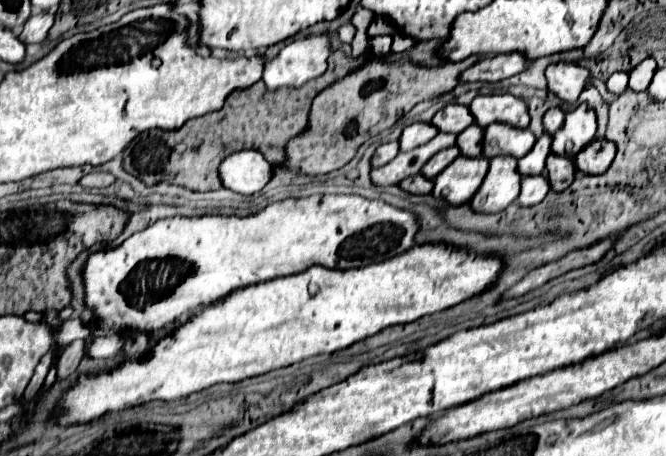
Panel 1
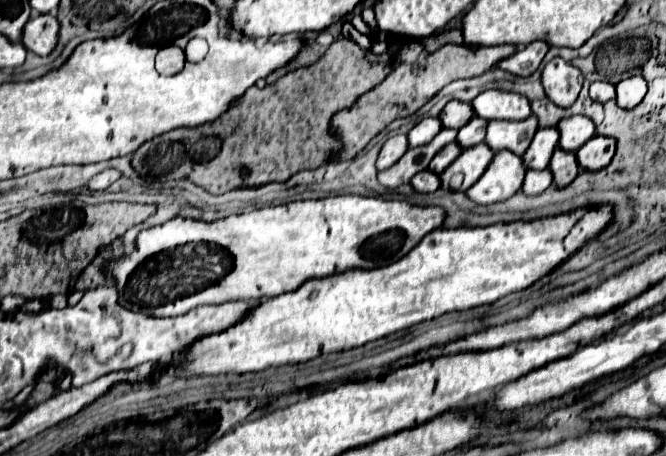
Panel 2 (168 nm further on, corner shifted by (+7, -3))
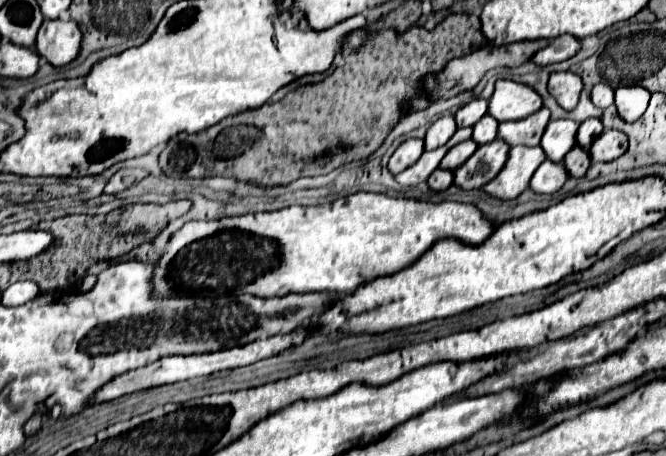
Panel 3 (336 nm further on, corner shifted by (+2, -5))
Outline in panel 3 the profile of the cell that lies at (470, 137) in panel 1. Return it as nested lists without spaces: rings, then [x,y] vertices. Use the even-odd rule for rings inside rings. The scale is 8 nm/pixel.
[[[485,115],[483,119],[479,119],[475,125],[473,125],[473,141],[477,145],[485,145],[485,143],[491,143],[495,137],[497,137],[497,121],[491,117],[491,115]]]

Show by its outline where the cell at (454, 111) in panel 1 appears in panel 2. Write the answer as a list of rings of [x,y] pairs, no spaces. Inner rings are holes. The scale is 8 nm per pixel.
[[[450,101],[442,113],[440,113],[440,121],[442,127],[450,127],[450,129],[460,129],[462,125],[466,125],[470,119],[474,117],[472,105],[470,103],[462,103],[462,101]]]

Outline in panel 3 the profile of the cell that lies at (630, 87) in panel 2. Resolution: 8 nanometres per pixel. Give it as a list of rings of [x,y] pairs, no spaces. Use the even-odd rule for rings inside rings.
[[[619,87],[615,89],[615,107],[619,115],[631,123],[645,113],[649,97],[649,91],[643,87]]]

